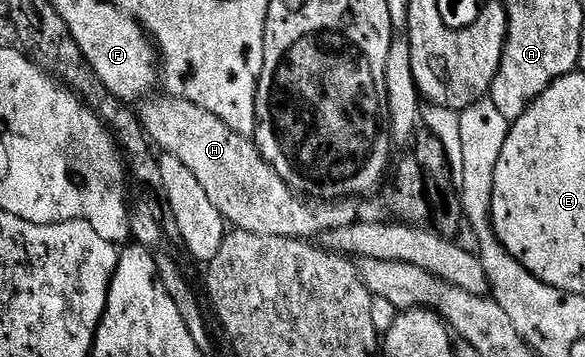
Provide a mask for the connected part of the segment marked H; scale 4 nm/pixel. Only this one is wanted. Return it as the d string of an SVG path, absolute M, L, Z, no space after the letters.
M167 93L161 96L139 104L140 123L163 154L178 157L198 177L225 224L246 233L308 241L330 229L342 229L342 225L357 222L355 202L336 201L329 205L324 201L309 201L274 173L249 136L234 133L230 125L218 121L206 109L198 109L198 105L190 105L190 101L173 99Z

